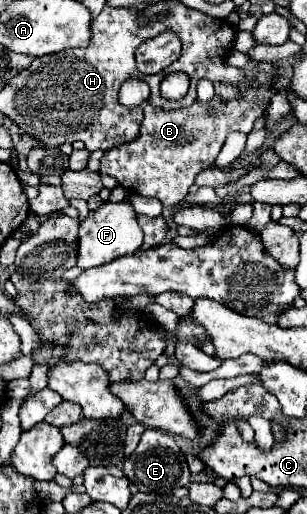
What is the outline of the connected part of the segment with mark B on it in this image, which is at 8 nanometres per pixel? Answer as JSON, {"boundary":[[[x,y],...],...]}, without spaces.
{"boundary":[[[257,63],[253,83],[229,103],[223,103],[223,99],[215,95],[209,103],[195,99],[193,105],[177,111],[145,105],[145,119],[137,139],[105,151],[99,173],[115,177],[119,185],[131,193],[159,199],[163,207],[177,205],[181,199],[185,199],[189,187],[195,183],[197,173],[213,165],[227,135],[233,131],[251,133],[255,119],[265,115],[265,109],[277,91],[273,73],[273,63]]]}

